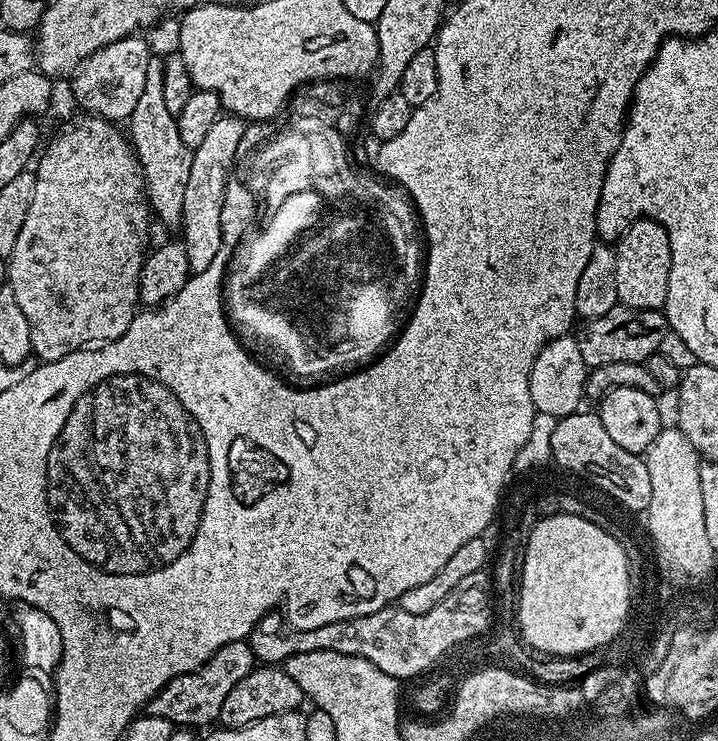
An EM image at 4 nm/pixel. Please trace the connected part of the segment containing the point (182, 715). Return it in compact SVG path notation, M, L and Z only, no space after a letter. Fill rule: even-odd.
M247 640L230 642L219 648L197 671L177 676L153 700L148 701L147 711L171 717L176 708L175 719L180 722L200 720L204 712L209 712L212 718L219 717L222 702L226 702L226 694L230 694L230 690L234 690L234 686L238 686L238 682L242 682L242 678L246 678L246 674L250 674L257 664L256 655L250 650Z

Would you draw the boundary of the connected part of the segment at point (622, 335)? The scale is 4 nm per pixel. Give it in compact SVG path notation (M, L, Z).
M617 306L606 310L593 320L584 320L581 332L575 333L578 342L578 350L582 350L582 358L588 363L589 369L598 366L610 366L618 362L634 362L643 364L651 356L659 353L662 346L662 338L668 333L668 317L663 311L638 310L637 308L625 308Z

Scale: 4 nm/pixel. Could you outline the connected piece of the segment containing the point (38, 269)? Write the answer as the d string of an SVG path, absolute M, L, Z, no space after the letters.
M79 114L68 125L65 126L64 132L60 132L52 141L47 144L43 149L42 155L39 157L38 163L35 165L34 171L36 173L36 185L34 186L34 202L30 202L30 214L26 214L26 223L22 225L22 234L18 234L18 243L14 246L11 256L7 257L6 264L8 264L8 276L6 276L7 284L14 290L14 298L18 298L18 306L22 306L22 314L26 314L26 322L30 322L30 342L32 343L32 350L35 355L39 357L41 361L47 362L49 360L57 360L62 358L66 354L71 352L78 352L81 348L87 348L89 346L99 345L101 342L107 342L110 340L117 340L122 334L126 334L126 330L130 326L130 322L136 316L138 311L138 305L140 304L140 272L144 268L144 262L146 259L146 247L144 243L148 240L148 220L150 221L150 209L148 206L148 197L146 195L146 189L144 186L144 171L142 166L138 162L136 157L136 151L132 149L129 137L125 135L123 131L120 132L115 123L110 120L104 120L100 116L93 116L91 114Z

